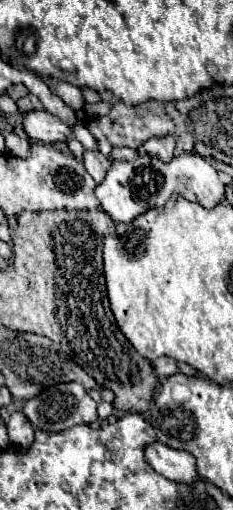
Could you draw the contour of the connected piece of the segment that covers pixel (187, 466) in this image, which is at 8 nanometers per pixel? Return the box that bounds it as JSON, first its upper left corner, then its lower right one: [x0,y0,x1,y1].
[146,442,200,484]

